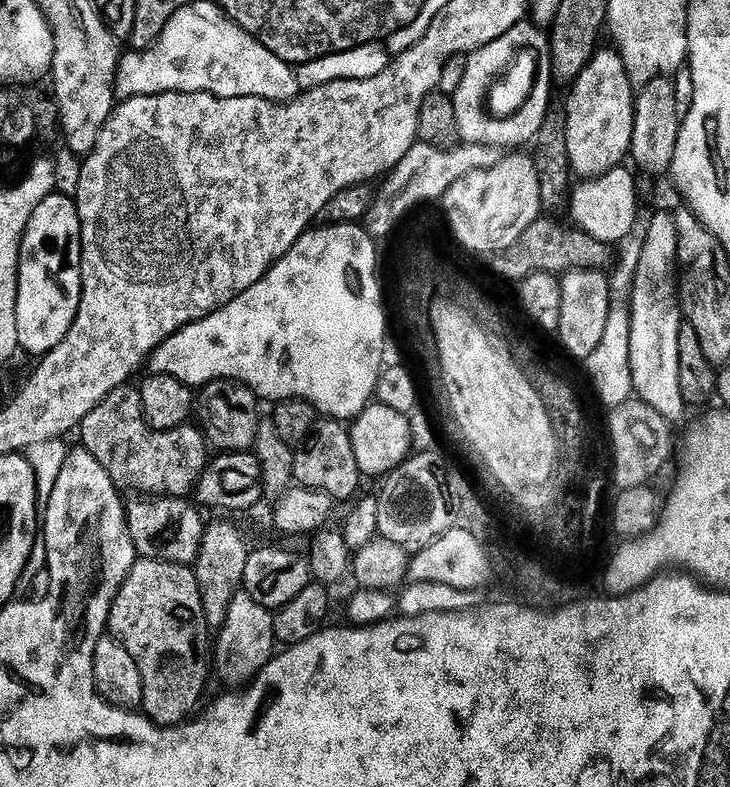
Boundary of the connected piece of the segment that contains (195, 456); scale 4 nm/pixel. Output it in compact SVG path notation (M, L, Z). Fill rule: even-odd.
M127 387L110 393L83 419L81 443L89 454L103 464L117 483L126 482L142 494L181 498L195 489L210 462L205 433L195 425L185 424L172 430L158 431L145 423L136 424L130 410Z

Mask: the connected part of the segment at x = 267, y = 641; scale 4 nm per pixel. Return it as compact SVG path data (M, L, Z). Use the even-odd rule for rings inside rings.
M243 588L236 591L227 609L226 624L220 627L216 642L216 670L228 684L238 688L249 683L257 672L263 671L272 661L276 647L274 637L275 613L257 603ZM272 658L272 659L271 659Z

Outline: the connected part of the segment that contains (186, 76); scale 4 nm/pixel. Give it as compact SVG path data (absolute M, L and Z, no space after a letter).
M197 3L180 7L169 19L150 48L130 52L121 57L115 76L114 89L119 99L138 96L159 96L166 92L210 93L224 98L258 97L272 103L288 103L296 99L302 91L302 85L291 65L282 62L276 54L266 50L259 39L242 30L227 18L214 21L206 16Z

